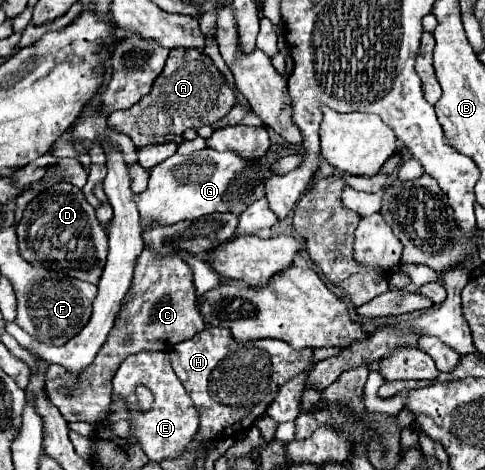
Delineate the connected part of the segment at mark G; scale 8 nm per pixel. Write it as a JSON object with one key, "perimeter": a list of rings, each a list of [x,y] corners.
{"perimeter":[[[204,148],[192,156],[174,154],[150,170],[148,188],[142,194],[136,194],[142,226],[150,220],[158,220],[162,224],[198,220],[212,212],[242,214],[252,202],[266,196],[264,184],[274,176],[272,164],[278,160],[280,156],[274,150],[268,150],[258,160],[246,160],[232,150],[218,152],[212,148]]]}

